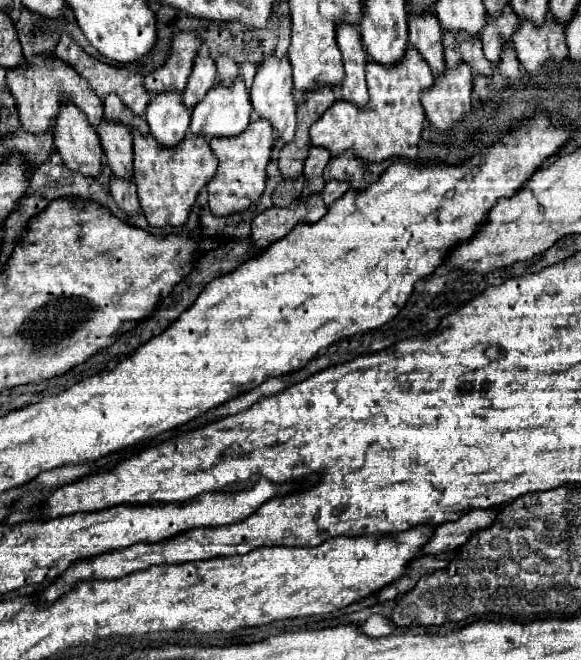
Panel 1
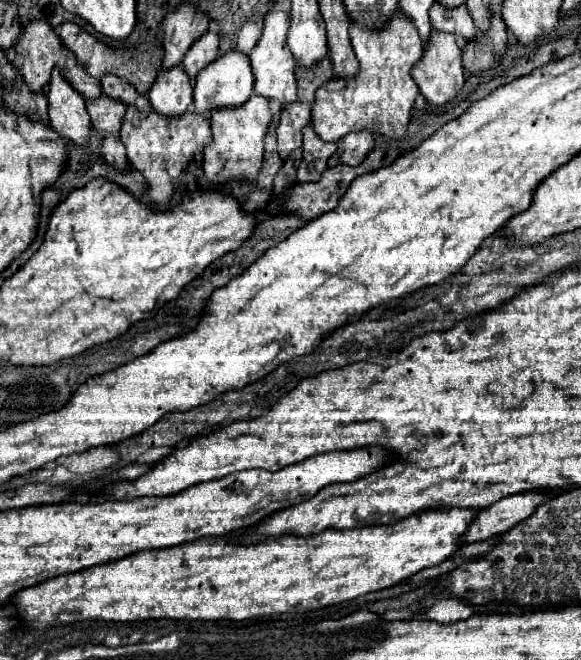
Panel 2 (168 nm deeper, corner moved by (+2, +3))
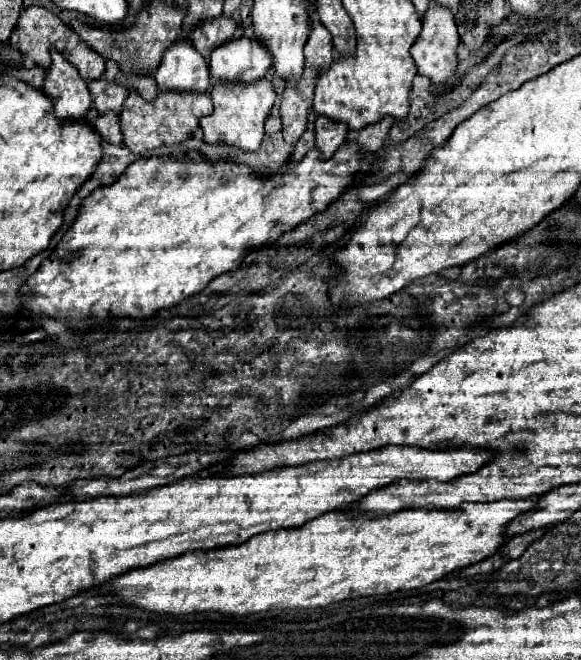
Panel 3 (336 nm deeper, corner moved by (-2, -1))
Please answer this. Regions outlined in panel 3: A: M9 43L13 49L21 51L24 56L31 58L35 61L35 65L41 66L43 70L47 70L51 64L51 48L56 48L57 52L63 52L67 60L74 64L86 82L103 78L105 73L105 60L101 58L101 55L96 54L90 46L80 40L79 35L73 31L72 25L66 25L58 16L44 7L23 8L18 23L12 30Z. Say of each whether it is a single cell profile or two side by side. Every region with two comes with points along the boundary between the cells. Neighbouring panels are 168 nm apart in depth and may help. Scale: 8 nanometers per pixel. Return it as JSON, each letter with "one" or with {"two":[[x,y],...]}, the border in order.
{"A":"one"}

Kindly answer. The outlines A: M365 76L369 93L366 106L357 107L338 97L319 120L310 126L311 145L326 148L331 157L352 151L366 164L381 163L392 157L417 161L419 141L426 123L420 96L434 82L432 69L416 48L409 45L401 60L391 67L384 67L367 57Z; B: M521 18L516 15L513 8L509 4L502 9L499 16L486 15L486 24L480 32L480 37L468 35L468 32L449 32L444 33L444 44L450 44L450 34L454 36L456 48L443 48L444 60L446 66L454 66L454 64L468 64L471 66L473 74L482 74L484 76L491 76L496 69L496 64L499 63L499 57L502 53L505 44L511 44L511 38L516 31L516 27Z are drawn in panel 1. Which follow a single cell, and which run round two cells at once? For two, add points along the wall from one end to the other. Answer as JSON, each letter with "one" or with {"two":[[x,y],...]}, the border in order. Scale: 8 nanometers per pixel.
{"A":"one","B":{"two":[[479,37],[483,53],[495,64]]}}

